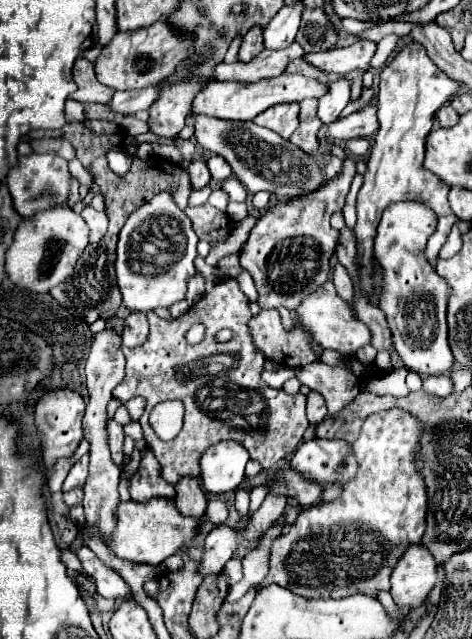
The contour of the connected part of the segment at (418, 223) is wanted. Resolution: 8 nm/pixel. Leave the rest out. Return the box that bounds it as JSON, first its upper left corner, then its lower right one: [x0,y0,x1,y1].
[375,202,453,376]

